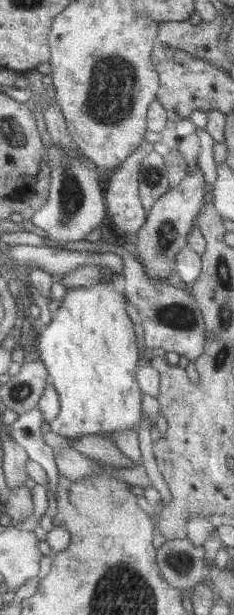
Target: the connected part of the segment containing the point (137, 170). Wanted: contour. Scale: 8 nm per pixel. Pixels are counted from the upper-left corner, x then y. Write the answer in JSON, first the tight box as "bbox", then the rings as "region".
{"bbox":[106,142,155,239],"region":[[[145,142],[132,157],[114,170],[107,182],[106,200],[108,202],[109,212],[113,217],[114,223],[118,227],[118,232],[135,239],[138,232],[148,224],[149,211],[145,208],[141,198],[141,184],[139,176],[141,176],[141,167],[143,167],[143,159],[155,151],[153,143]]]}

